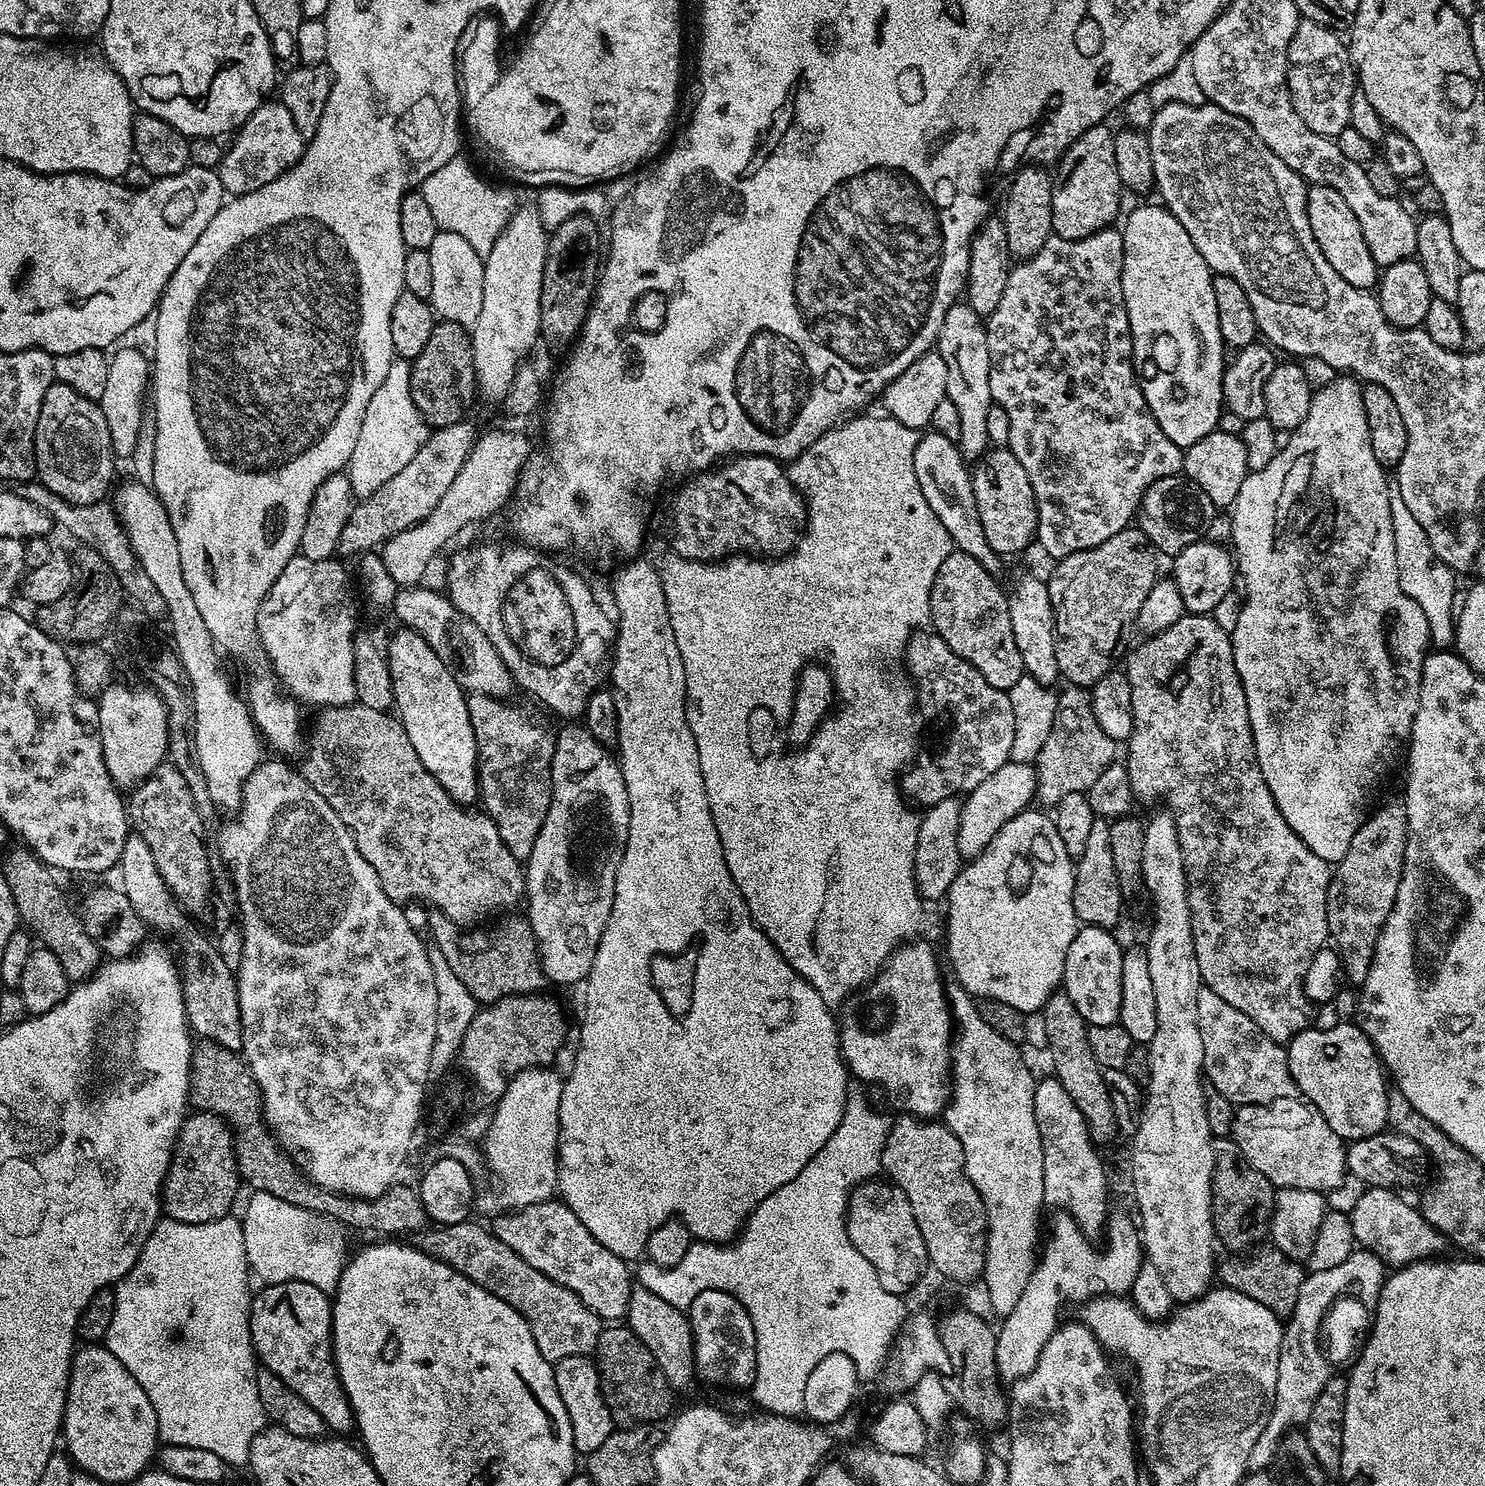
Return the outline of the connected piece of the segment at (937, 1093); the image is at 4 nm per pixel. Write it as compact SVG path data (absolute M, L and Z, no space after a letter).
M919 940L901 944L862 991L843 1005L844 1013L838 1016L840 1055L849 1073L855 1079L857 1076L868 1084L877 1084L897 1113L936 1118L943 1113L950 1095L954 1021L948 1007L946 980L940 977L936 954L926 941Z

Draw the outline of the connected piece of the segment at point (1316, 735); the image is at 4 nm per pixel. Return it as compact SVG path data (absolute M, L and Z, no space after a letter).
M1338 374L1329 384L1315 389L1310 402L1310 410L1306 414L1303 422L1294 429L1287 437L1288 445L1281 447L1270 458L1270 466L1266 470L1249 472L1247 478L1242 482L1242 490L1238 490L1238 498L1230 505L1230 519L1232 521L1232 535L1230 537L1230 548L1234 553L1239 579L1244 580L1244 609L1236 616L1236 625L1231 625L1230 635L1232 637L1232 649L1234 650L1234 666L1238 670L1238 678L1244 683L1244 693L1246 694L1246 706L1250 714L1250 726L1252 727L1252 737L1254 738L1254 750L1256 751L1256 765L1262 770L1262 778L1266 778L1266 786L1270 786L1270 794L1274 794L1274 802L1278 802L1278 810L1282 818L1330 866L1339 864L1342 858L1346 858L1346 850L1350 850L1350 842L1354 842L1354 834L1363 826L1366 817L1369 815L1368 799L1372 796L1372 787L1380 780L1380 775L1388 768L1388 763L1392 760L1392 755L1396 751L1405 747L1406 741L1412 735L1414 718L1418 714L1418 694L1420 693L1420 679L1422 678L1422 666L1424 658L1430 651L1430 641L1428 638L1428 627L1426 626L1426 614L1414 602L1414 598L1409 598L1401 588L1398 588L1398 562L1394 555L1394 522L1390 522L1390 494L1388 493L1389 477L1384 477L1385 465L1374 458L1374 449L1370 446L1370 426L1366 426L1366 410L1362 410L1362 384L1357 377L1351 374Z

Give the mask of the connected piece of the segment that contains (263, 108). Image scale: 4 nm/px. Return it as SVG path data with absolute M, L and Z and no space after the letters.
M276 98L260 104L258 110L254 110L254 114L250 114L250 118L246 118L246 122L236 129L231 140L232 145L229 143L224 149L218 171L225 193L232 198L250 190L258 190L258 186L266 186L266 182L274 182L274 178L278 178L299 162L306 147L302 134L298 134L298 126L294 126L294 118L290 118L290 110L286 110L286 106Z

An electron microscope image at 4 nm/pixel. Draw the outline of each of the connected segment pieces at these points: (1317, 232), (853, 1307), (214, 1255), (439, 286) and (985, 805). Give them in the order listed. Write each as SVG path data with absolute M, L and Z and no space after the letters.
M1325 183L1311 185L1308 189L1306 214L1310 218L1314 242L1318 242L1318 250L1322 250L1326 262L1330 262L1330 266L1334 266L1338 275L1350 282L1350 286L1371 289L1378 280L1378 266L1374 262L1374 254L1370 254L1370 246L1366 246L1366 238L1362 238L1358 218L1354 218L1354 213L1342 199L1342 194L1338 194L1338 190Z
M856 1090L849 1091L842 1114L842 1122L838 1122L838 1130L834 1130L834 1134L830 1134L826 1146L822 1146L822 1150L818 1150L818 1154L814 1154L810 1158L810 1162L806 1162L806 1166L800 1171L798 1178L786 1182L786 1186L778 1186L778 1190L774 1190L774 1194L770 1194L770 1198L762 1198L760 1205L748 1215L748 1220L744 1223L744 1227L735 1242L721 1245L692 1242L689 1243L686 1254L682 1254L682 1259L677 1264L665 1266L644 1262L639 1265L639 1267L641 1266L640 1269L635 1269L634 1276L639 1287L658 1294L658 1298L662 1298L665 1302L669 1302L669 1300L691 1300L691 1302L694 1302L694 1298L698 1298L698 1294L702 1294L702 1290L722 1290L726 1294L736 1296L738 1302L742 1302L742 1306L746 1306L746 1314L750 1314L750 1322L754 1326L754 1338L756 1339L756 1377L752 1383L750 1395L764 1407L761 1409L765 1413L774 1416L799 1417L804 1410L806 1378L810 1378L810 1370L814 1370L814 1366L818 1366L818 1362L822 1362L822 1358L826 1358L826 1354L834 1354L835 1352L846 1354L854 1362L861 1381L867 1382L867 1380L872 1379L872 1381L875 1381L881 1375L886 1353L895 1344L897 1336L900 1335L900 1326L906 1316L903 1304L905 1301L899 1296L890 1294L890 1290L886 1290L882 1286L882 1282L878 1282L874 1266L870 1266L870 1262L866 1262L866 1258L862 1258L862 1254L858 1254L858 1250L854 1250L854 1246L848 1237L848 1222L846 1219L848 1198L852 1189L858 1184L871 1181L881 1175L880 1159L882 1158L884 1143L888 1137L889 1127L889 1117L886 1118L882 1113L875 1112L872 1109L872 1104L868 1101L866 1093L856 1092Z
M229 1214L218 1218L214 1222L202 1222L201 1224L183 1224L177 1220L161 1218L156 1221L154 1230L146 1238L142 1250L136 1259L136 1265L131 1268L120 1283L115 1285L116 1301L114 1302L114 1318L110 1318L110 1330L104 1335L103 1343L134 1374L138 1386L146 1390L146 1398L150 1398L150 1406L154 1406L154 1414L158 1418L159 1439L164 1444L174 1446L198 1446L198 1450L210 1450L218 1454L230 1466L247 1465L250 1454L250 1442L252 1437L265 1427L266 1417L262 1398L258 1398L258 1382L256 1374L258 1361L256 1353L252 1351L252 1335L250 1334L250 1310L252 1309L253 1289L248 1289L250 1281L250 1269L246 1258L246 1246L244 1245L244 1225L235 1215Z
M437 231L434 242L430 242L427 248L430 254L431 285L428 303L432 305L432 311L439 319L449 320L465 330L470 330L474 322L478 322L478 314L482 311L482 278L484 277L484 257L461 238L459 234Z
M1009 762L998 766L998 770L994 770L994 774L990 774L990 778L986 778L979 786L974 786L974 790L967 793L963 797L960 806L960 817L958 818L958 850L961 857L965 861L973 860L978 854L982 854L982 850L986 850L986 846L994 838L994 834L998 834L998 830L1002 830L1002 826L1006 826L1006 822L1010 822L1018 813L1025 811L1029 807L1028 804L1032 800L1032 795L1038 792L1038 772L1031 763L1013 763Z

